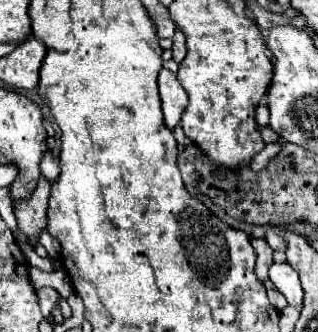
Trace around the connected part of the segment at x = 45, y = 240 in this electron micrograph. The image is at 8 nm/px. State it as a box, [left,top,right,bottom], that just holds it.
[39,231,59,257]

